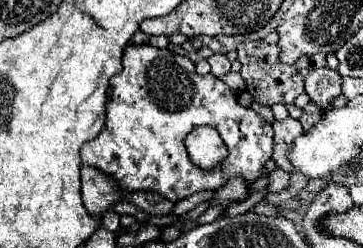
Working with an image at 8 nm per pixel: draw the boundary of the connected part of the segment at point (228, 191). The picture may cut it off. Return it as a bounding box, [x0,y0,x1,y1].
[212,177,248,205]

